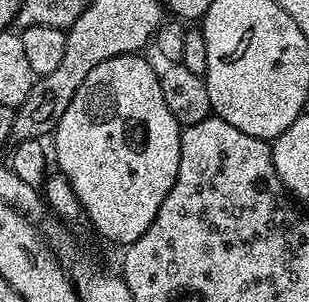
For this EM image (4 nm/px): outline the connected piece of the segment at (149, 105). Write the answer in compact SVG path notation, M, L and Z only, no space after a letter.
M127 53L114 59L106 59L82 79L82 87L74 95L66 115L58 123L54 140L54 163L60 167L59 172L74 187L78 195L83 216L108 241L119 247L133 245L154 223L162 199L174 187L180 162L181 126L170 115L166 99L162 95L160 74L144 55Z

